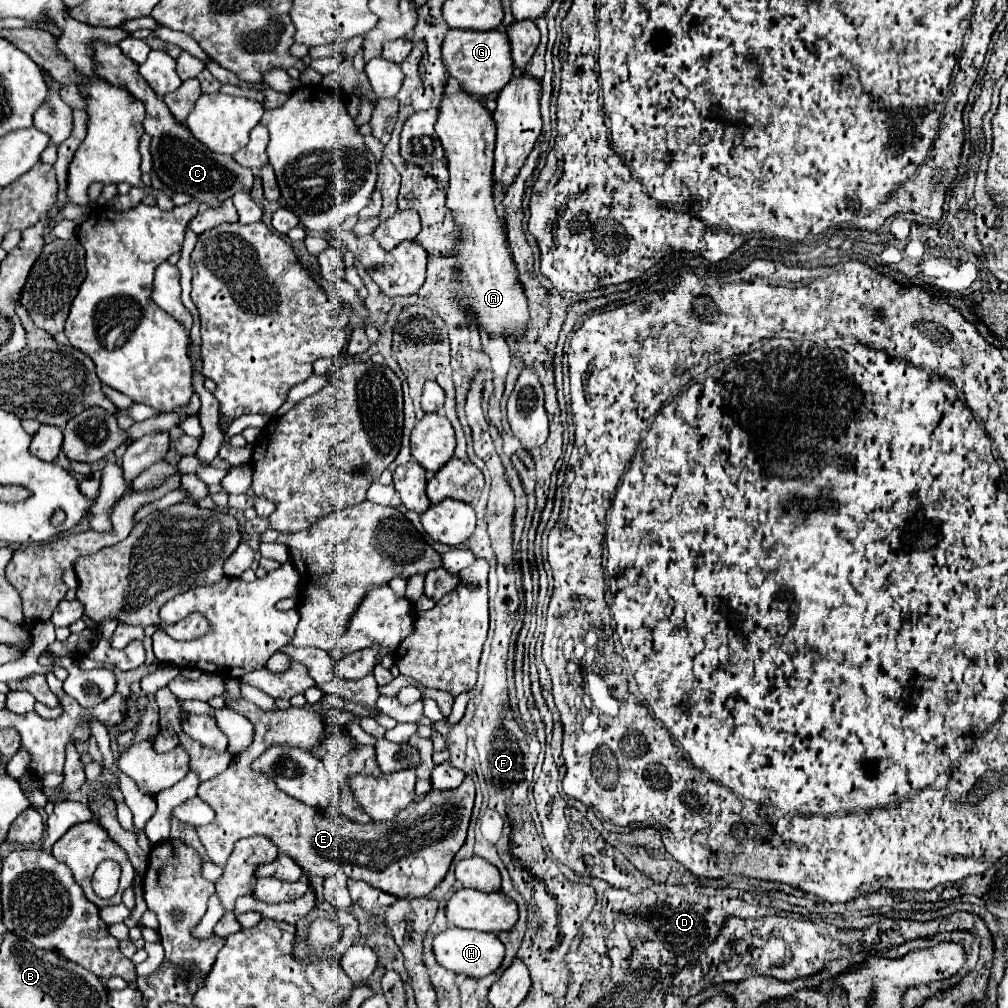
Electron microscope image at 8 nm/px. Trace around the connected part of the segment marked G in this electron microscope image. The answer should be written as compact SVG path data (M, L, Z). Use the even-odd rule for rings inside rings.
M449 30L441 46L441 58L447 68L447 74L455 78L467 94L475 98L497 94L499 88L503 88L503 84L507 84L507 80L513 76L509 40L503 30L491 30L491 32Z

